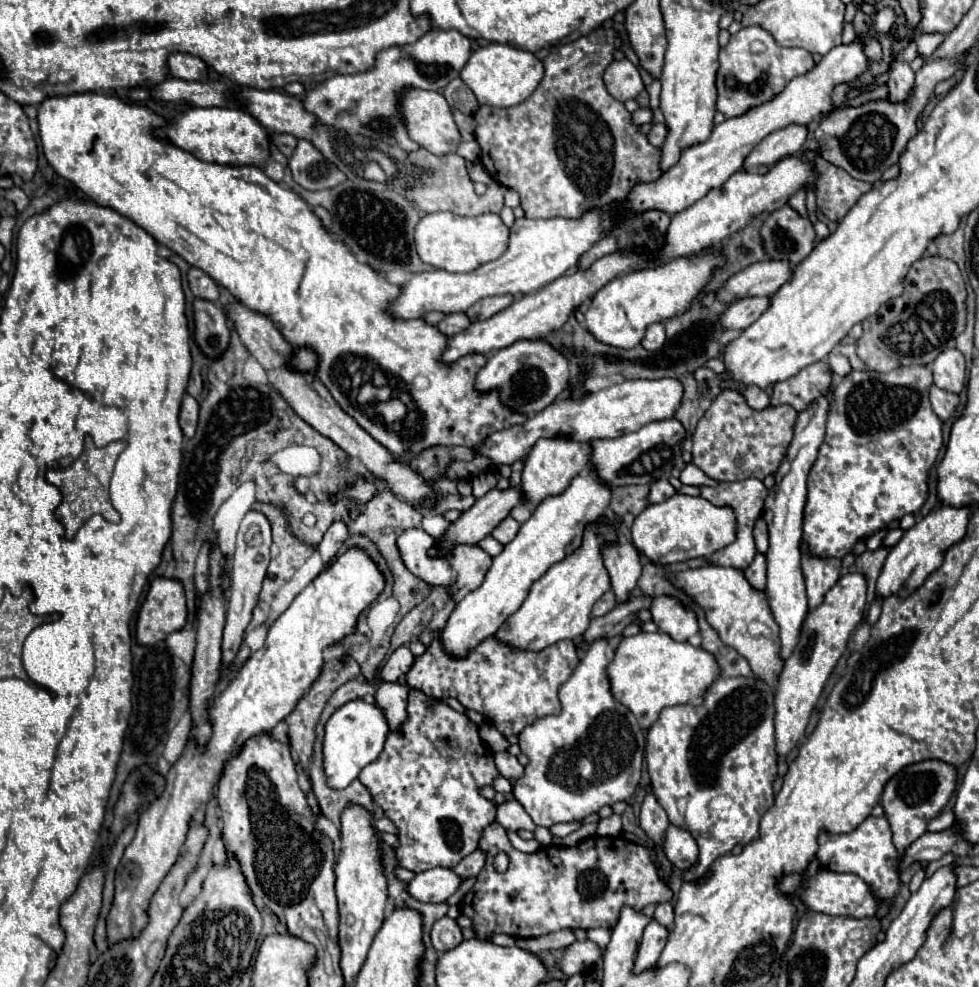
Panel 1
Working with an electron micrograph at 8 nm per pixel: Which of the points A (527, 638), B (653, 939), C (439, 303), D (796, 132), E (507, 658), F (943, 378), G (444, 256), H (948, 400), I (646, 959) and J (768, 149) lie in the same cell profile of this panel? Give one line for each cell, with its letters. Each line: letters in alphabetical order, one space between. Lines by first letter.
A
B I
C
D J
E
F
G
H

